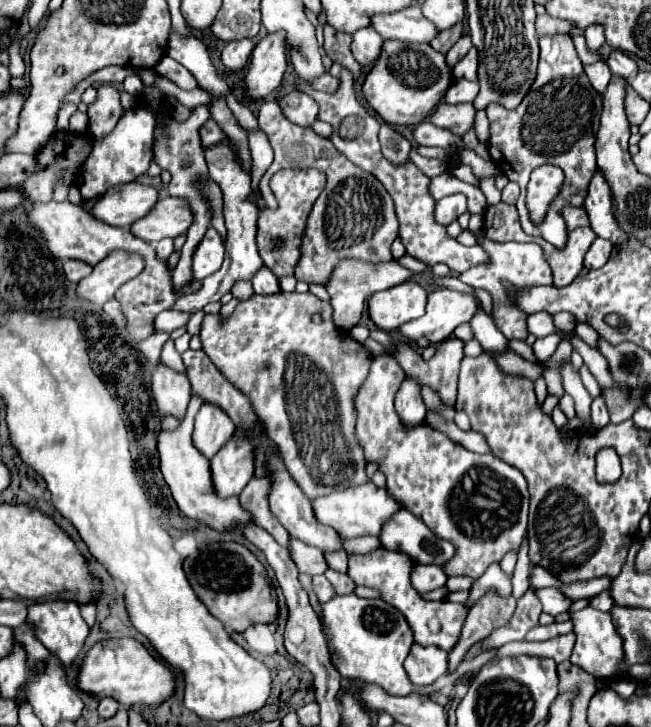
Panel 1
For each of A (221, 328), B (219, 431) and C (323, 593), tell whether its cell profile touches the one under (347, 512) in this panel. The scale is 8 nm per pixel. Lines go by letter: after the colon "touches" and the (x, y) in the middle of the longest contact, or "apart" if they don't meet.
A: touches (339, 488)
B: apart
C: apart

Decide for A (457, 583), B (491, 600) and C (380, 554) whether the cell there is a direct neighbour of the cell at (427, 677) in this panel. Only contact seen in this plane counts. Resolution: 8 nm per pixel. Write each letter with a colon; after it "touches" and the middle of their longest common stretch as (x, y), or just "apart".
A: apart
B: touches (447, 662)
C: touches (430, 645)

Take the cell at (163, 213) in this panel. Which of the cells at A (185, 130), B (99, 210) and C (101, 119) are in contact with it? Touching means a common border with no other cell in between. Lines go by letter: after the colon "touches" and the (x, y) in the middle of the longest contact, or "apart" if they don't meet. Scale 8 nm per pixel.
A: touches (189, 207)
B: touches (146, 213)
C: apart

